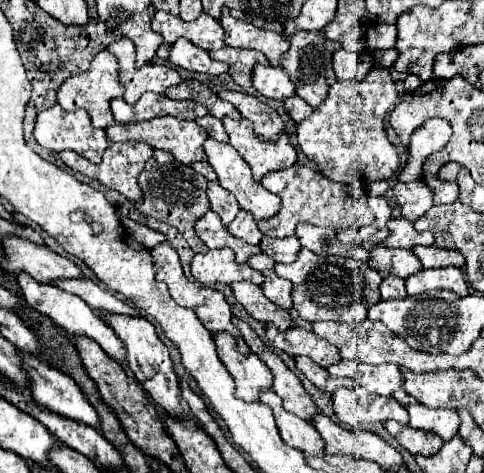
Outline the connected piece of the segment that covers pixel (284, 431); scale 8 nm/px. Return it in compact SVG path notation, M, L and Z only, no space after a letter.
M267 390L265 394L261 394L261 402L273 410L279 434L285 444L299 448L307 456L319 456L325 452L325 442L321 440L315 426L297 418L295 414L285 412L281 406L283 404L281 398L273 390Z

